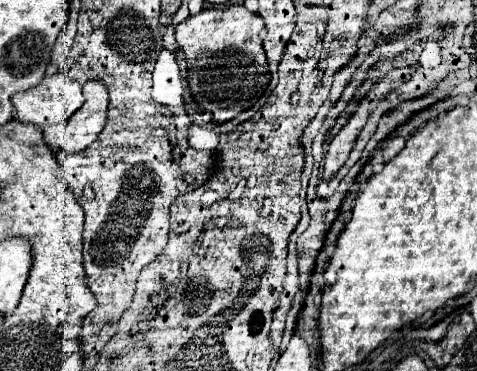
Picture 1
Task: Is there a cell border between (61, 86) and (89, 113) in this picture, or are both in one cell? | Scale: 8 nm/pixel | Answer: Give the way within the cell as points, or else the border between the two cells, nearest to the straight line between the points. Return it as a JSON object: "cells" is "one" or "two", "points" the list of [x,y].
{"cells":"two","points":[[41,127],[69,120],[85,102],[83,85]]}

